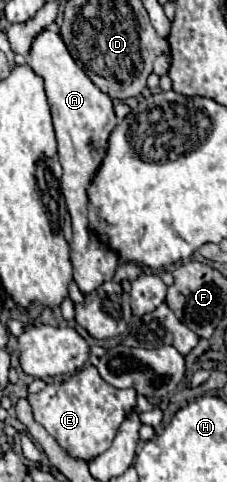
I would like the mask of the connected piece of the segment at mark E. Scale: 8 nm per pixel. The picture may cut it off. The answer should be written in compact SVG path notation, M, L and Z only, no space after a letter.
M86 365L78 373L70 375L66 383L48 383L40 393L28 395L28 401L32 405L34 419L66 453L76 459L90 461L112 445L120 423L136 405L136 391L108 385L94 365Z

